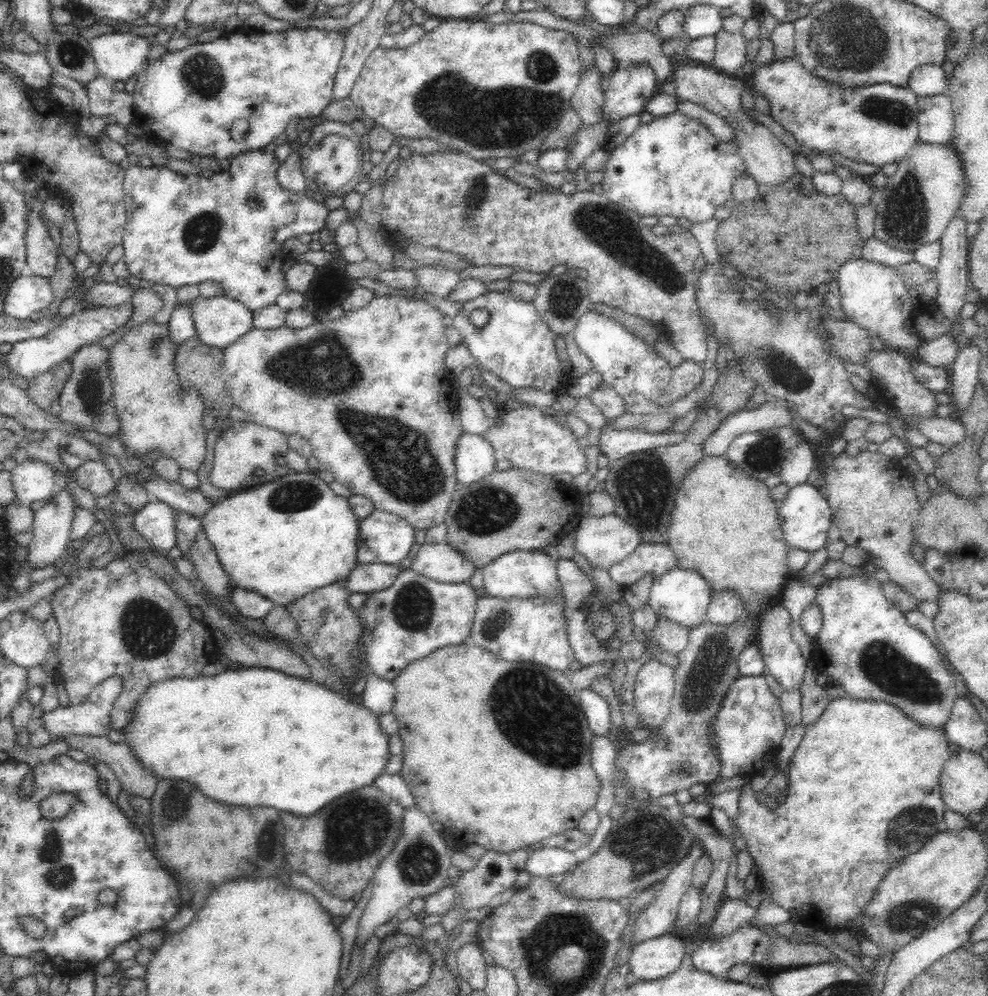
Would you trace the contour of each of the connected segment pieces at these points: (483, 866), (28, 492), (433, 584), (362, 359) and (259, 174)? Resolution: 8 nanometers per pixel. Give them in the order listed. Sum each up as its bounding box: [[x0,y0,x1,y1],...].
[[440,846,535,938],[11,460,60,505],[356,569,481,681],[223,295,462,529],[122,149,331,311]]

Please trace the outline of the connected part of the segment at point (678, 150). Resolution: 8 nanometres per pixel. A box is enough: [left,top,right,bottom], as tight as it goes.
[601,112,746,224]

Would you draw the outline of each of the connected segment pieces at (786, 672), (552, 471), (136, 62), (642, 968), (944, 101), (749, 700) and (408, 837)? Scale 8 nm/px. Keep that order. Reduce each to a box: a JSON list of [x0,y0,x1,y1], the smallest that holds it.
[[756,602,807,689],[483,407,589,478],[89,32,149,82],[627,932,685,980],[918,94,955,145],[710,676,786,779],[355,807,451,950]]

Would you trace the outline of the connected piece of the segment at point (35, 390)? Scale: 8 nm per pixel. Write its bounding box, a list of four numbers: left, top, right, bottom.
[27,359,72,411]

